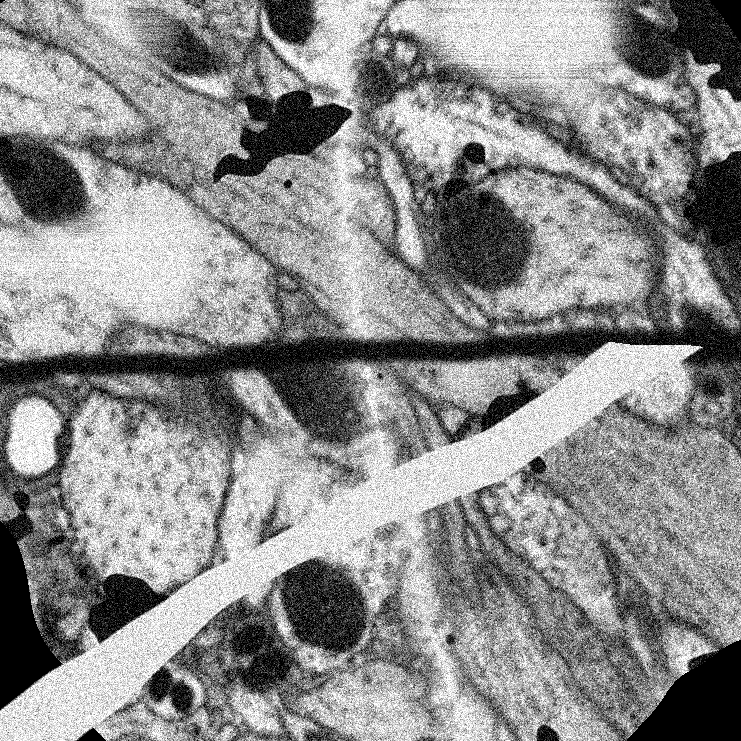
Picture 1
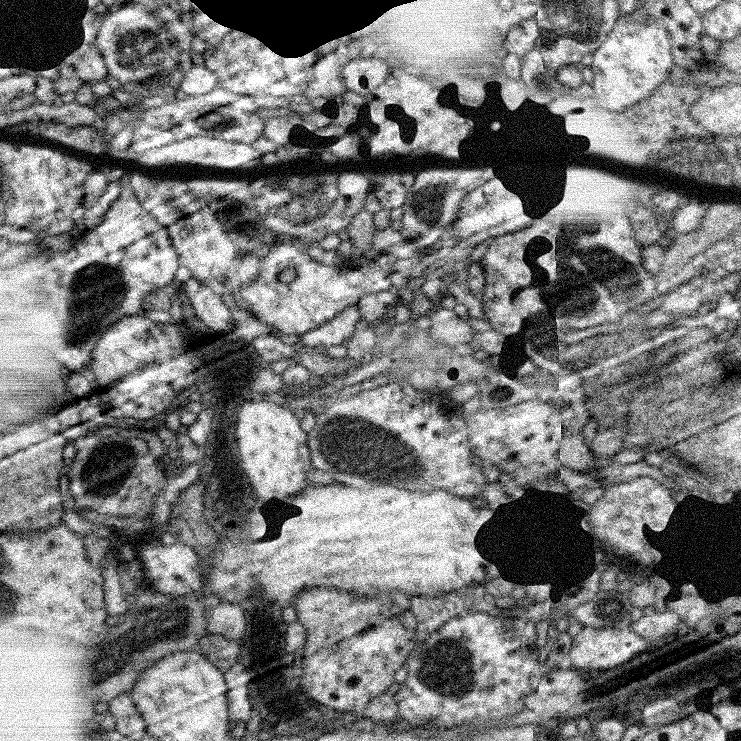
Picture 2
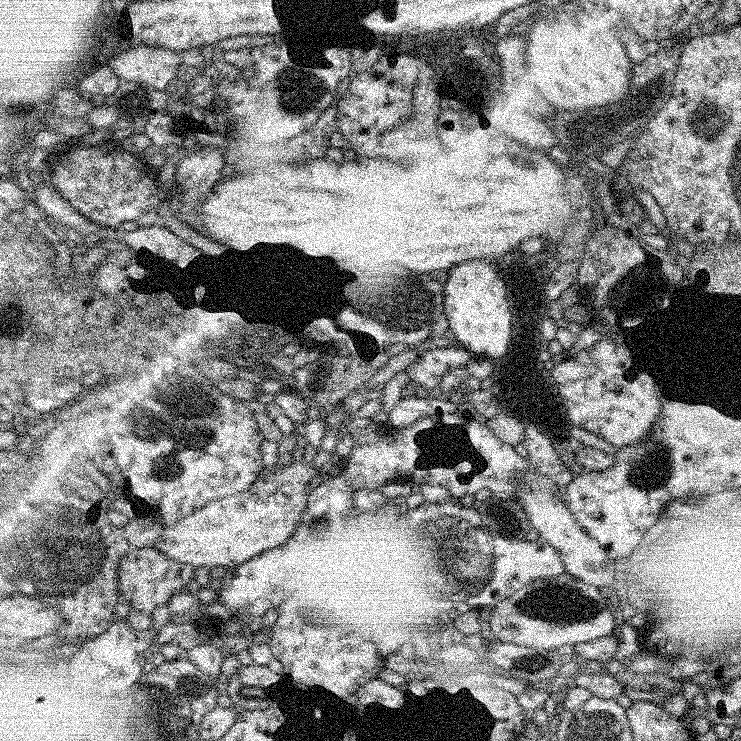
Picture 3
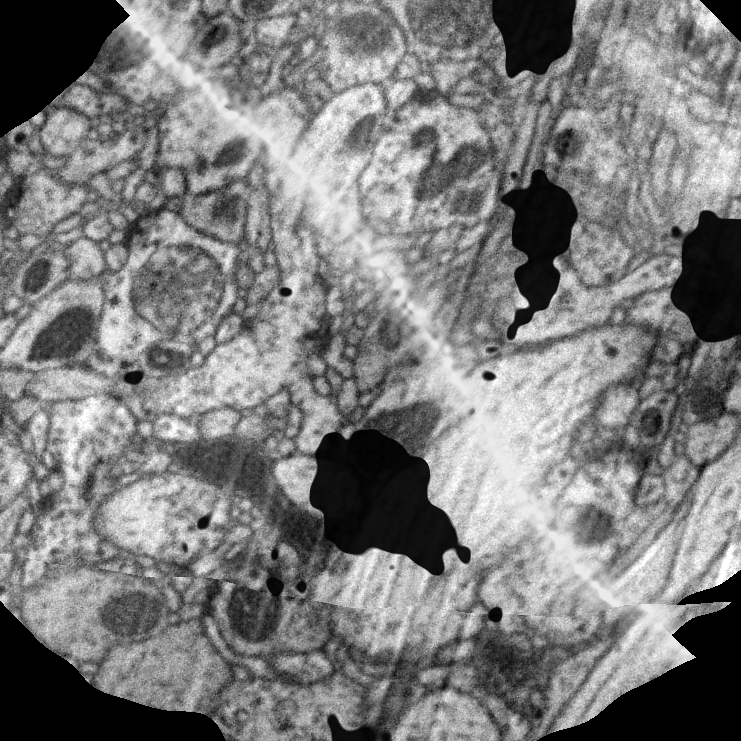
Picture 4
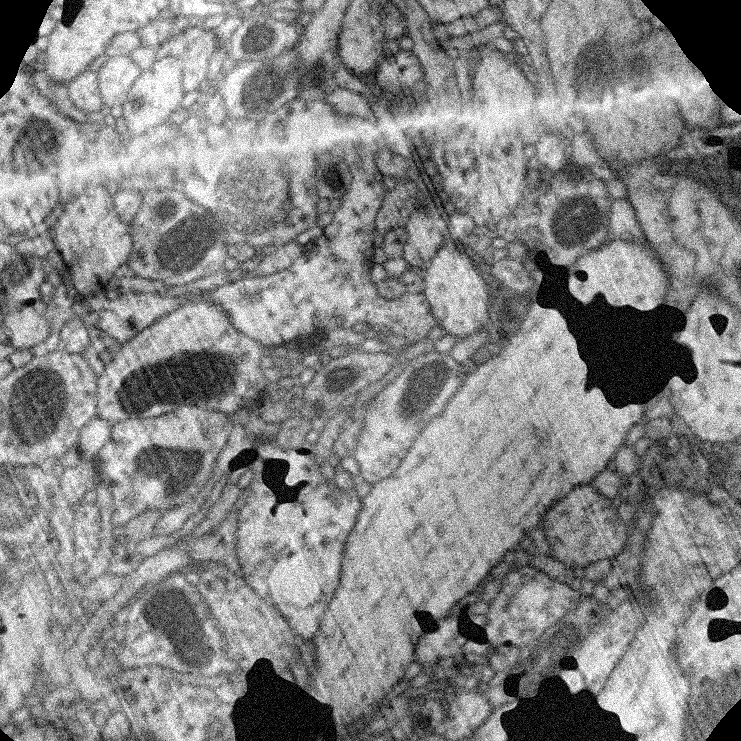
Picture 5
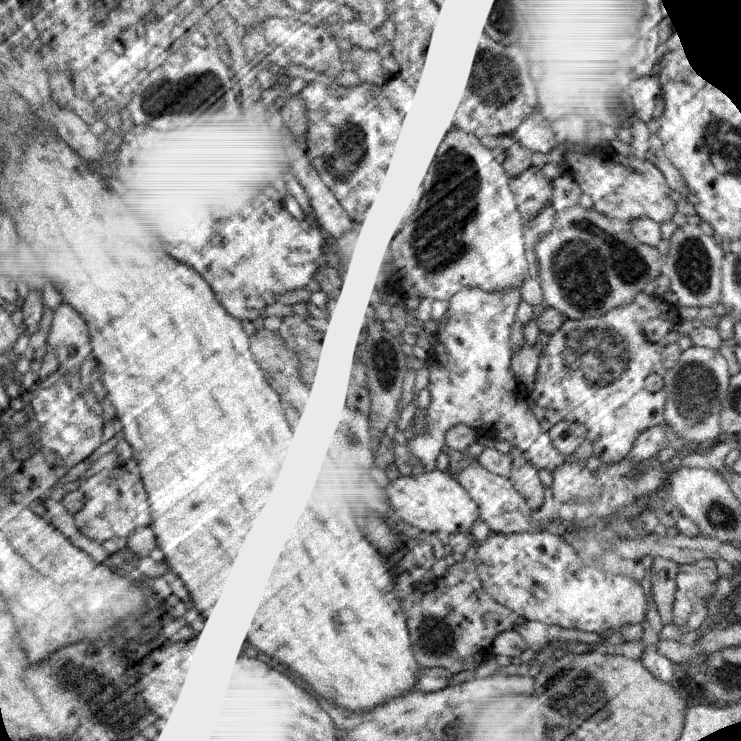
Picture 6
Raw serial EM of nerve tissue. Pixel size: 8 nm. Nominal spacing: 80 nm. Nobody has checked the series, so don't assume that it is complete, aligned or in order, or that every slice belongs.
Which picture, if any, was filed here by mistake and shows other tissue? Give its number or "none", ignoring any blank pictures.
1

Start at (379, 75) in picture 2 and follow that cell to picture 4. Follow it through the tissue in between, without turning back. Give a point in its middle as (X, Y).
(91, 157)

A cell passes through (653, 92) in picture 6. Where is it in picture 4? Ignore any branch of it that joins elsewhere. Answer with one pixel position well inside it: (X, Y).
(214, 0)

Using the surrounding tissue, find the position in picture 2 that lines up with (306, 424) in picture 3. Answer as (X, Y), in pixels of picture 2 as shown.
(440, 311)

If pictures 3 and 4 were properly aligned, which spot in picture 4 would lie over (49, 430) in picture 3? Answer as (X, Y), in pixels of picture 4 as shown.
(540, 104)

